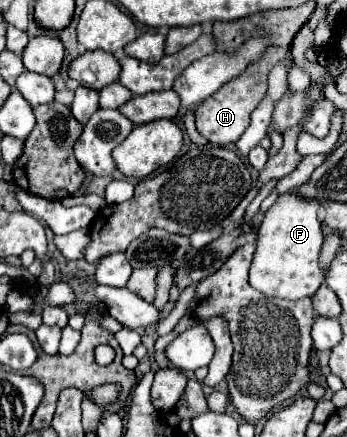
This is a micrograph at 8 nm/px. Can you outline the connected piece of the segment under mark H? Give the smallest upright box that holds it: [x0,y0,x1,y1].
[195,46,287,146]

